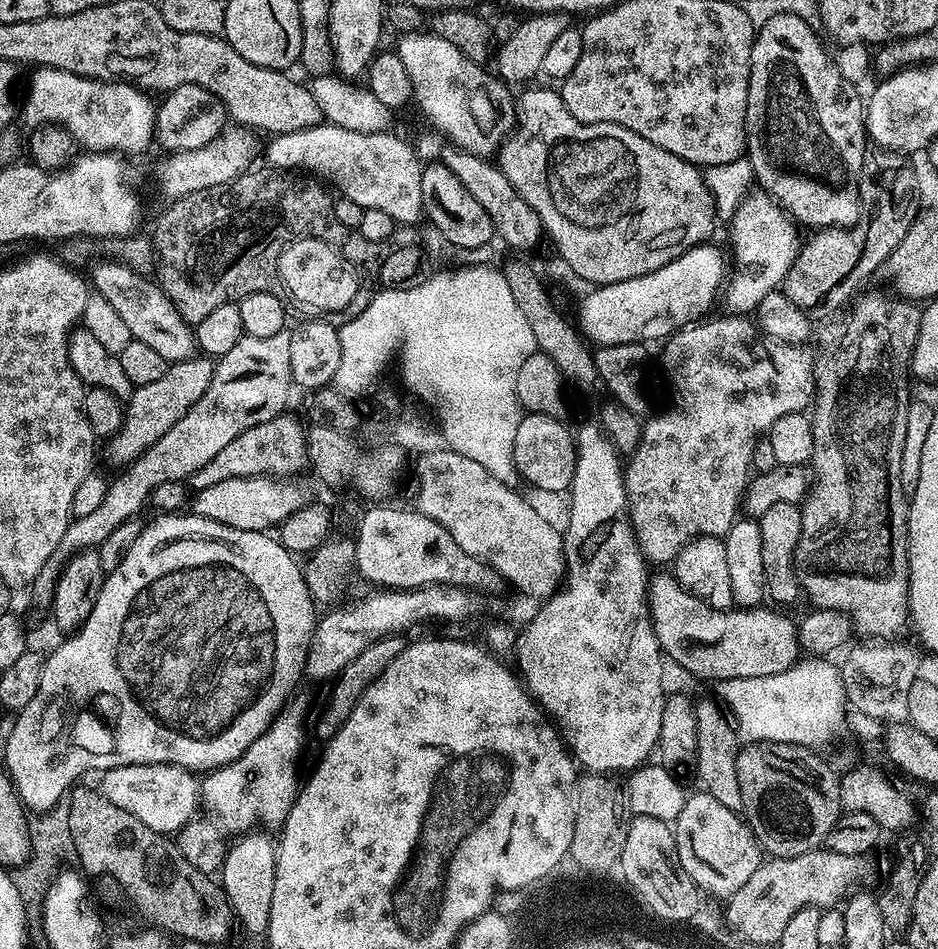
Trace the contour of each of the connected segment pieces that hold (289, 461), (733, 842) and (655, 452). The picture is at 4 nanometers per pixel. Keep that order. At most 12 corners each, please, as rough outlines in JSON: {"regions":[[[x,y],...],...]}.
{"regions":[[[275,416],[188,477],[195,490],[235,476],[305,467],[305,425]],[[696,790],[674,822],[701,893],[732,896],[764,861],[742,816]],[[744,314],[663,341],[672,408],[624,487],[645,560],[742,512],[752,455],[816,391]]]}

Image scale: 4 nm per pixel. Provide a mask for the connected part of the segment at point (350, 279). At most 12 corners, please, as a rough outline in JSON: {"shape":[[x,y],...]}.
{"shape":[[294,240],[278,280],[294,299],[335,314],[361,277],[324,240]]}

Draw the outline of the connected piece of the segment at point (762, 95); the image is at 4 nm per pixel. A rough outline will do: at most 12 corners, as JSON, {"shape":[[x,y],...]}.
{"shape":[[817,29],[752,43],[746,159],[797,225],[851,229],[866,100]]}

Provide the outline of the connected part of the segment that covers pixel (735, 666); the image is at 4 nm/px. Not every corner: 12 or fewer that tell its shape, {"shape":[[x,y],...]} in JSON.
{"shape":[[651,577],[665,657],[700,680],[766,678],[801,659],[775,607],[715,608]]}

